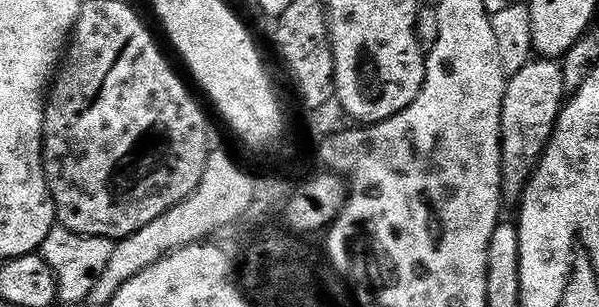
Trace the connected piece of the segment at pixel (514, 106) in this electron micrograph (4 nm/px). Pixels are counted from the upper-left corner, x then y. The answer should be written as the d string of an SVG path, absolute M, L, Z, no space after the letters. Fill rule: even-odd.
M533 59L526 67L522 67L522 71L511 74L507 78L501 121L501 187L503 196L509 202L512 200L513 203L516 203L523 198L528 180L532 178L537 165L540 164L548 140L552 138L552 133L556 130L556 120L560 118L560 110L564 108L565 104L564 71L559 60Z

